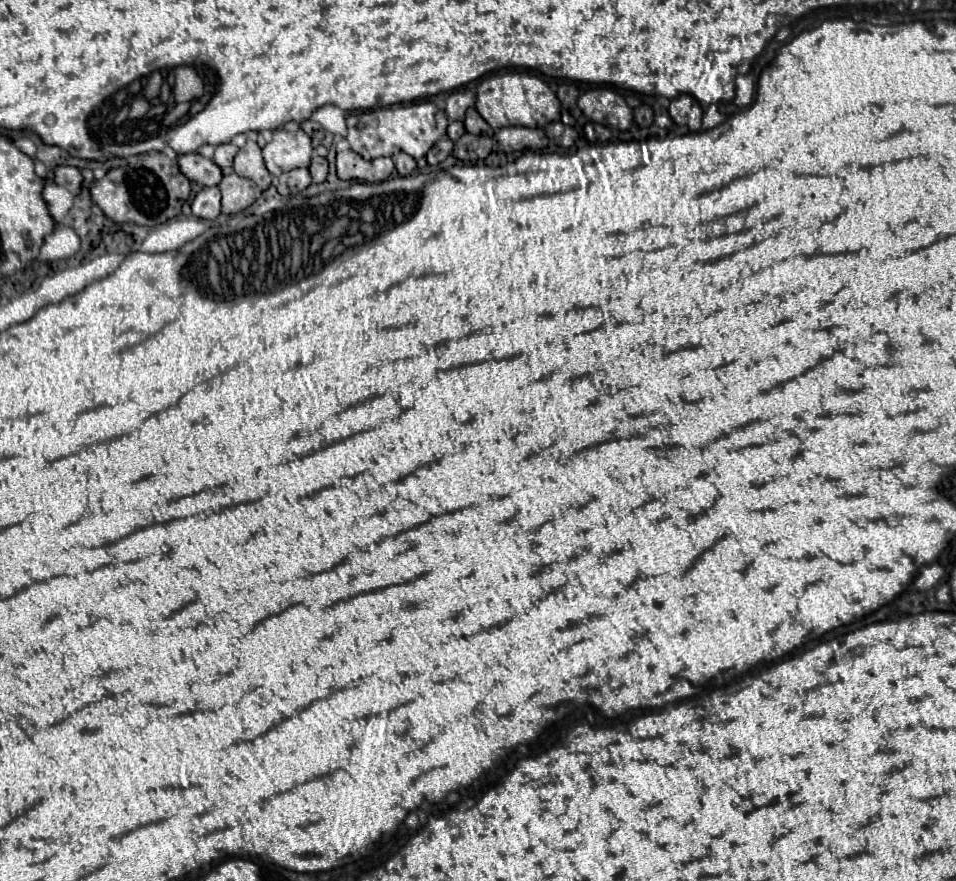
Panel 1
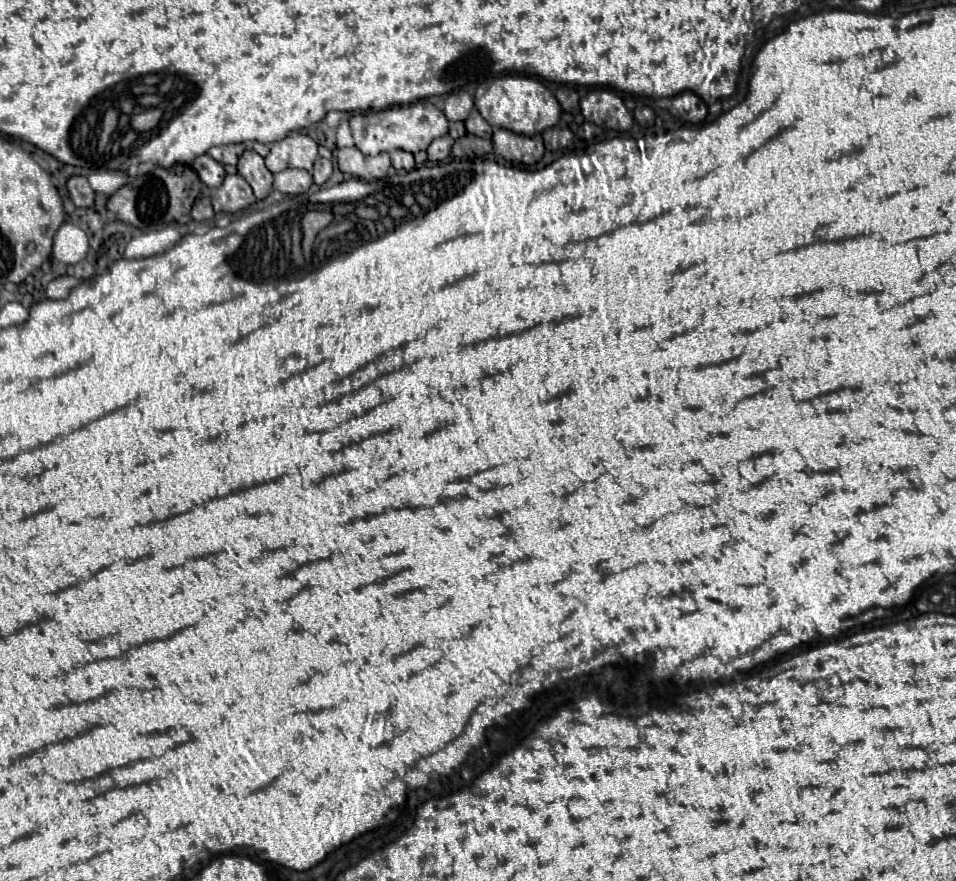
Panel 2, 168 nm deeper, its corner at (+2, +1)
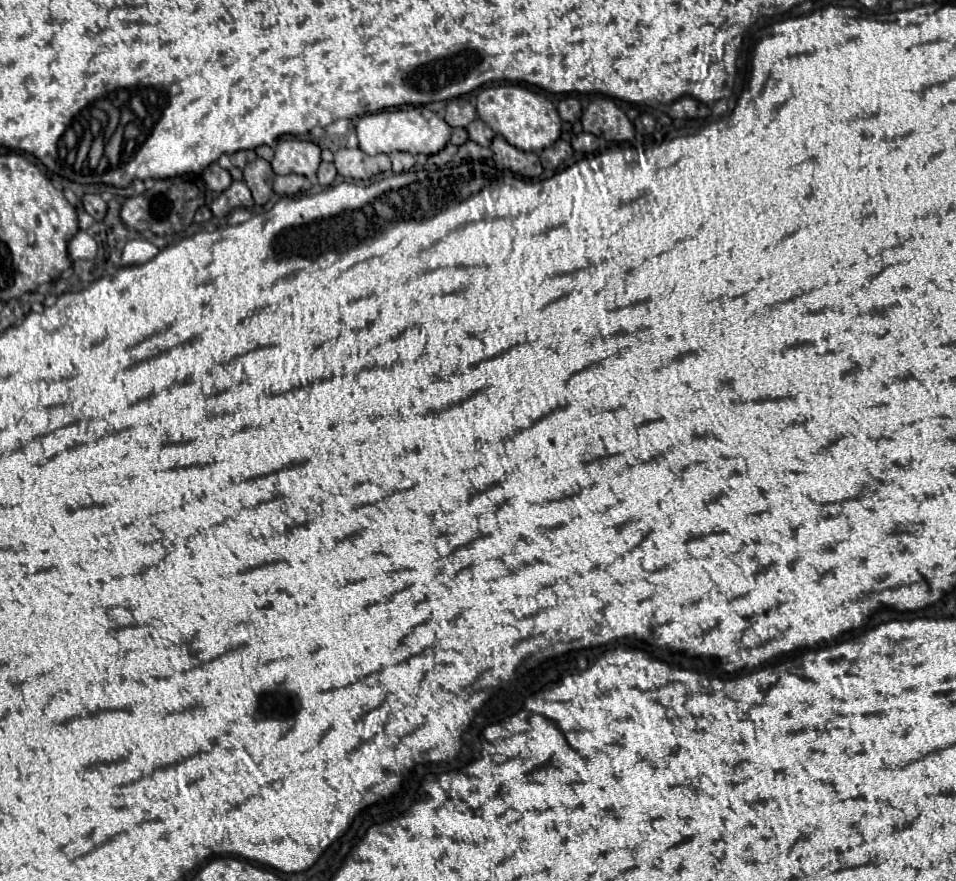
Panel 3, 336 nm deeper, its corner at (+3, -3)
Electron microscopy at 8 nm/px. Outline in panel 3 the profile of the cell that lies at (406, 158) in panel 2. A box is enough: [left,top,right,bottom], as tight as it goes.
[392,153,414,173]

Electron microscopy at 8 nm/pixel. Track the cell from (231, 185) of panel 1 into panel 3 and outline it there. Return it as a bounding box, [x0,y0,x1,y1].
[224,181,254,209]

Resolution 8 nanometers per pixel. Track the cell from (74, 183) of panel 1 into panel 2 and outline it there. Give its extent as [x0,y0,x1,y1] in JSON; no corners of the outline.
[67,175,93,207]

